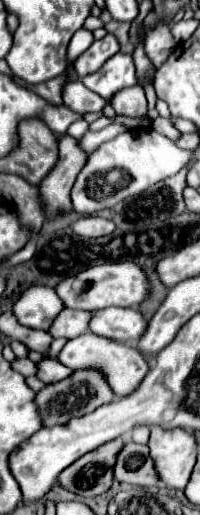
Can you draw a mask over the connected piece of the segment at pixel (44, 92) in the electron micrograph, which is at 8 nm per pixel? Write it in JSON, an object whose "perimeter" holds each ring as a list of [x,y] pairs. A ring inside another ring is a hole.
{"perimeter":[[[56,76],[52,80],[52,86],[50,84],[38,84],[38,86],[28,86],[28,88],[32,88],[38,96],[46,98],[52,104],[62,104],[62,88],[64,88],[64,84],[66,84],[66,76]]]}

